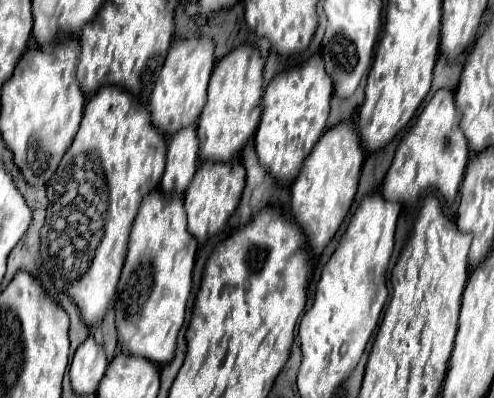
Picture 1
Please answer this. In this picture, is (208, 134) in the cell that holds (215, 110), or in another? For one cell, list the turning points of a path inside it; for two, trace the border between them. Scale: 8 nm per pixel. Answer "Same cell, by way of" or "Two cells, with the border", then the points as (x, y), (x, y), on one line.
Same cell, by way of (213, 122)

